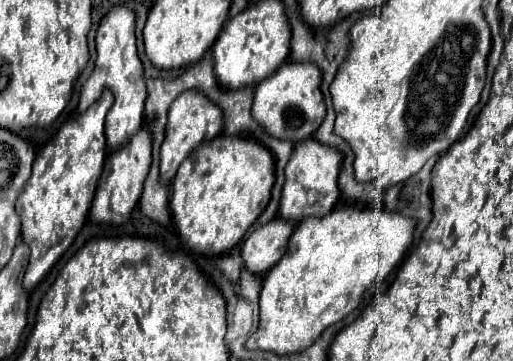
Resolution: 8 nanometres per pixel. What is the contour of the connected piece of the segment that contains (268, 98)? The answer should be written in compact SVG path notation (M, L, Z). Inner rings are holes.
M285 61L267 81L261 81L255 87L255 99L253 99L253 117L259 121L269 135L277 139L287 141L303 141L313 137L313 133L319 129L323 117L325 117L325 101L321 93L321 81L323 75L317 65L303 61L303 63L291 63Z

